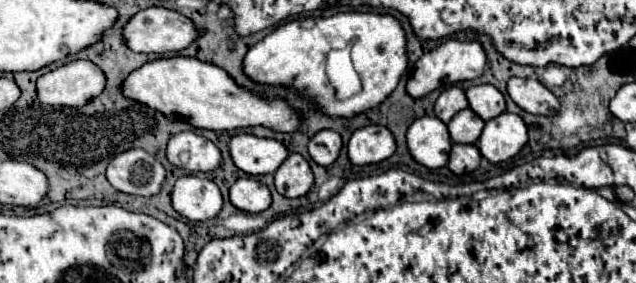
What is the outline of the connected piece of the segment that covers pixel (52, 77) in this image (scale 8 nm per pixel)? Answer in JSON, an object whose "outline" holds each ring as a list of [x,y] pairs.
{"outline":[[[88,59],[64,63],[36,79],[36,93],[42,103],[82,107],[104,89],[104,73]]]}

